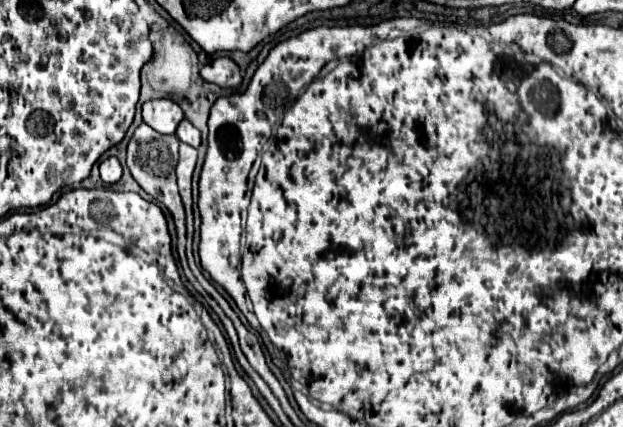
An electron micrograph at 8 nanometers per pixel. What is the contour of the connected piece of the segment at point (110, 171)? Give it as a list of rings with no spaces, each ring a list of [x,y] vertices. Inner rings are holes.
[[[108,157],[100,163],[100,175],[104,183],[116,183],[122,177],[122,167],[116,157]]]

